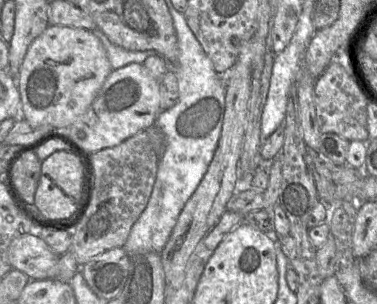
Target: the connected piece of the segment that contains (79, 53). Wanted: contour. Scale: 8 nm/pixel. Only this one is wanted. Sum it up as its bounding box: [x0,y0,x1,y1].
[16,25,112,129]

